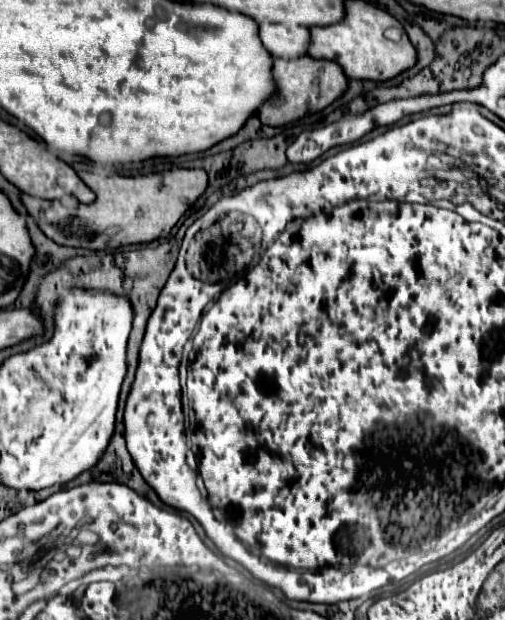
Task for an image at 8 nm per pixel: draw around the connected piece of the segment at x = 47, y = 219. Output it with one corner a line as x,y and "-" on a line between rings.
174,169
166,173
138,177
100,177
90,171
78,171
78,175
96,193
96,201
90,205
64,207
62,203
42,201
30,195
22,195
22,201
28,213
38,221
46,237
56,241
58,245
80,247
90,251
106,251
134,243
150,243
162,235
168,235
178,223
178,219
208,187
208,173
204,169

